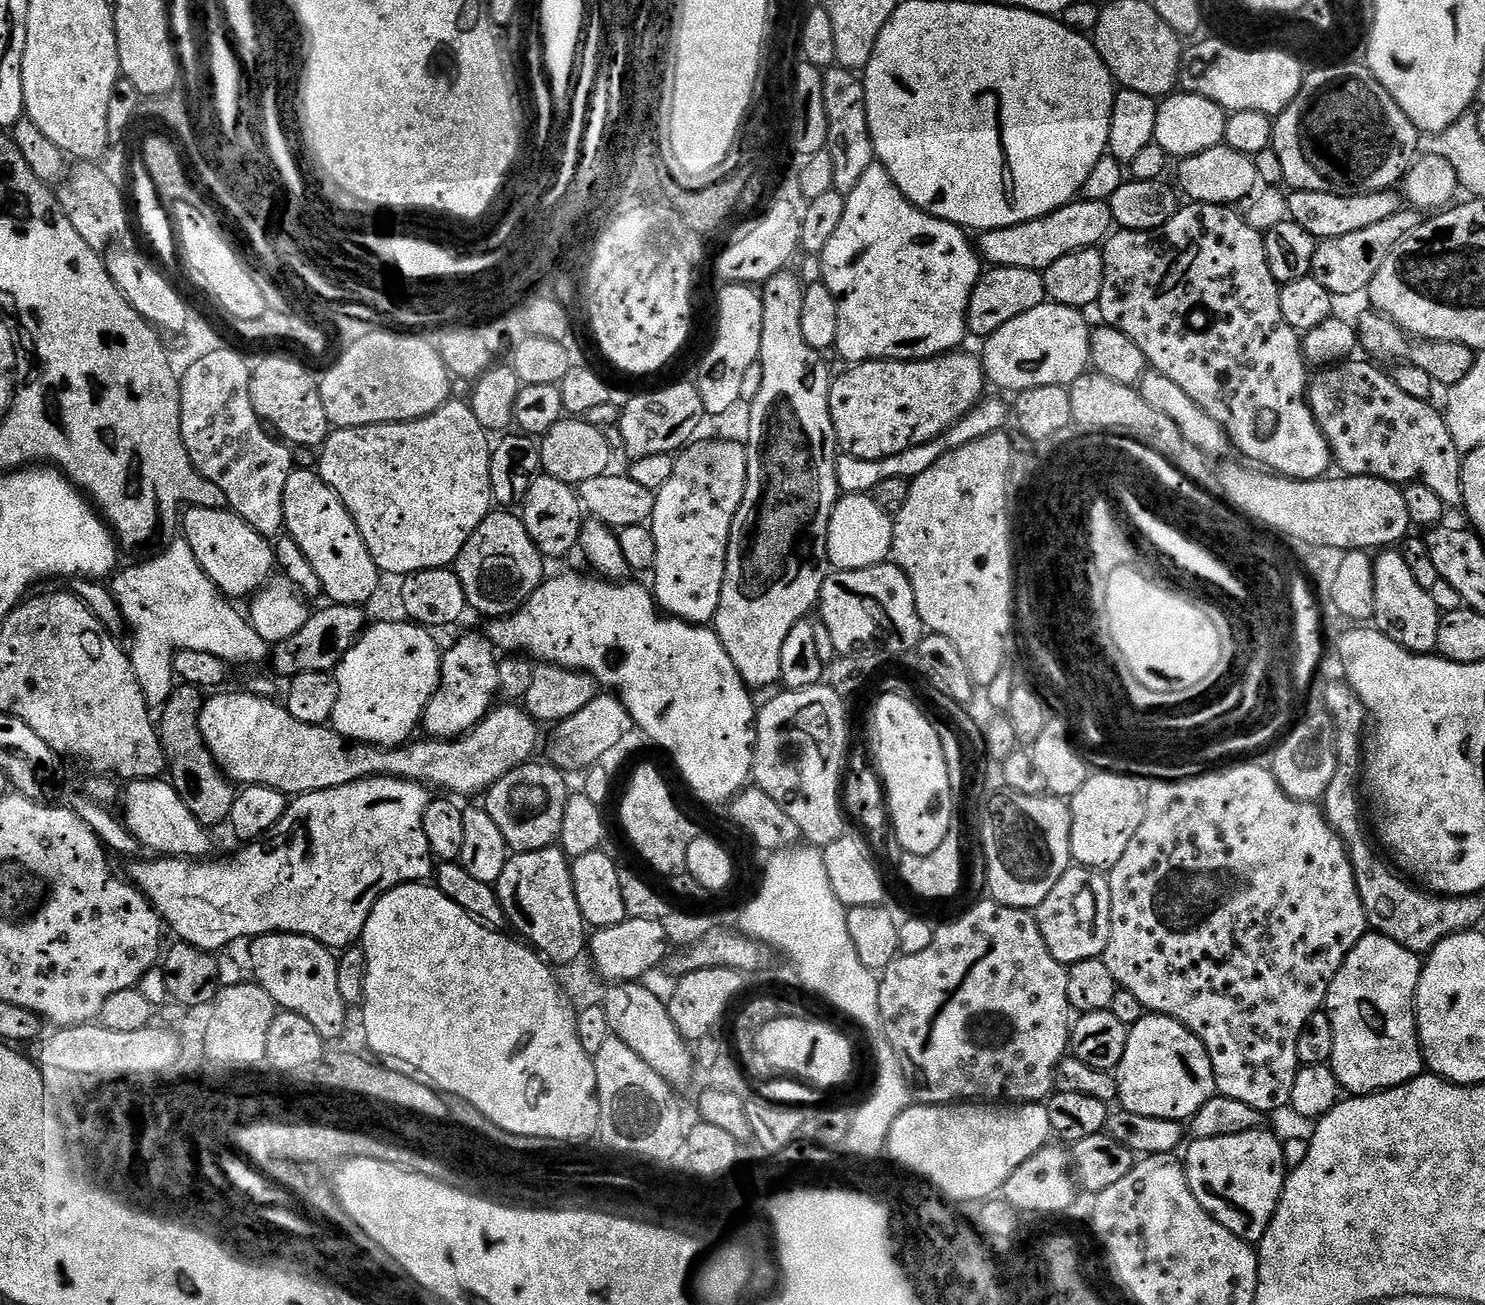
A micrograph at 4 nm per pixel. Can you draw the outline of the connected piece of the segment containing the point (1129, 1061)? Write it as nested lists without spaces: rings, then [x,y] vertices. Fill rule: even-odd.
[[[1145,1014],[1138,1023],[1131,1025],[1128,1029],[1128,1041],[1126,1042],[1126,1054],[1122,1054],[1122,1062],[1116,1068],[1114,1073],[1116,1077],[1116,1095],[1118,1104],[1125,1112],[1133,1112],[1134,1114],[1146,1114],[1146,1118],[1170,1118],[1181,1122],[1191,1121],[1194,1114],[1198,1114],[1198,1110],[1202,1110],[1202,1106],[1206,1106],[1206,1102],[1210,1102],[1210,1098],[1217,1095],[1216,1079],[1214,1078],[1214,1070],[1210,1058],[1206,1054],[1206,1050],[1202,1046],[1200,1039],[1191,1032],[1186,1026],[1182,1026],[1172,1016],[1161,1016],[1159,1014]]]

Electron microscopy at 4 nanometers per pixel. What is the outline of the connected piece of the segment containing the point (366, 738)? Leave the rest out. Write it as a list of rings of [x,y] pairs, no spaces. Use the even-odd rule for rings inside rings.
[[[384,620],[373,628],[372,625],[365,627],[352,649],[334,669],[338,702],[334,702],[330,727],[349,742],[372,744],[376,748],[399,748],[409,743],[417,735],[416,728],[418,732],[426,706],[440,684],[442,648],[436,645],[432,637],[435,635],[419,624],[400,620]]]

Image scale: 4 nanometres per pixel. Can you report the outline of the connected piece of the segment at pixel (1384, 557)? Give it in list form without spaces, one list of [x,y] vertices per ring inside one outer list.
[[[1399,550],[1381,551],[1375,557],[1372,573],[1376,595],[1375,627],[1385,632],[1394,642],[1398,642],[1398,646],[1406,650],[1417,654],[1435,653],[1442,613],[1434,604],[1429,589],[1418,586],[1414,574],[1410,574],[1406,558],[1402,558]]]

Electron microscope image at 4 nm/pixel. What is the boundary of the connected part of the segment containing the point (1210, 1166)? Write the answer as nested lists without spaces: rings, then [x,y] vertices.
[[[1257,1130],[1246,1134],[1230,1134],[1230,1138],[1192,1140],[1187,1145],[1188,1153],[1182,1156],[1184,1173],[1190,1182],[1190,1190],[1194,1198],[1198,1198],[1198,1202],[1202,1202],[1204,1209],[1222,1226],[1226,1226],[1230,1234],[1247,1240],[1253,1246],[1259,1245],[1274,1218],[1286,1179],[1284,1145],[1281,1138],[1268,1131]]]

